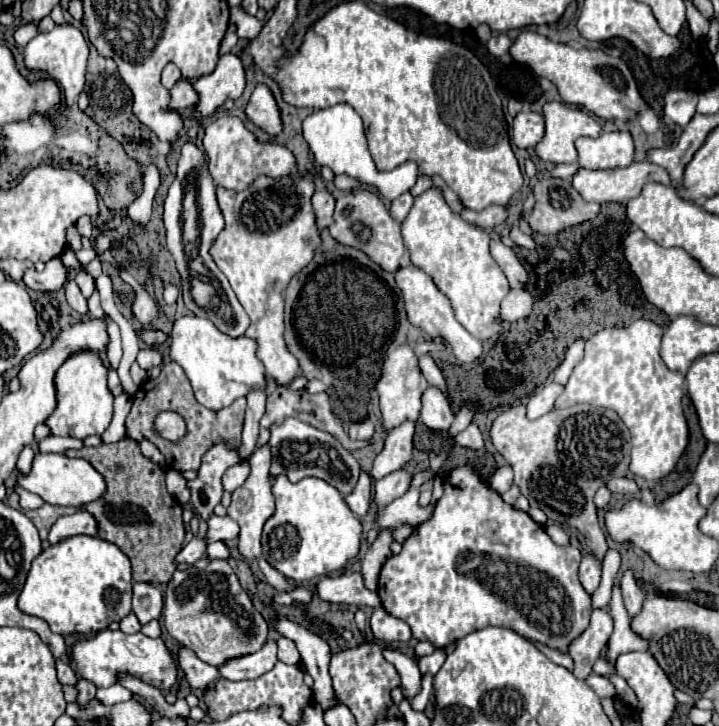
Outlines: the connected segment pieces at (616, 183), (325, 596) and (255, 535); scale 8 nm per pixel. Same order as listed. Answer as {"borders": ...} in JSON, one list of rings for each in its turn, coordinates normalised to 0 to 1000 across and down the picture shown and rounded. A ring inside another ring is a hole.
{"borders":[[[[901,220],[893,223],[879,223],[876,229],[868,231],[854,231],[854,234],[815,234],[809,231],[798,245],[796,245],[796,256],[815,273],[823,278],[862,278],[871,281],[873,275],[885,273],[893,264],[893,256],[898,251],[918,251],[924,256],[935,256],[935,248],[929,242],[929,237],[921,229],[912,229]]],[[[503,788],[473,791],[473,793],[453,793],[439,807],[442,824],[465,832],[492,832],[492,835],[529,835],[526,818],[509,813]]],[[[364,614],[348,631],[348,656],[331,675],[323,678],[323,694],[317,697],[317,711],[328,716],[334,725],[334,763],[342,771],[356,771],[364,763],[362,760],[364,725],[381,708],[381,683],[378,683],[378,664],[373,647],[376,647],[376,620],[373,614]]]]}

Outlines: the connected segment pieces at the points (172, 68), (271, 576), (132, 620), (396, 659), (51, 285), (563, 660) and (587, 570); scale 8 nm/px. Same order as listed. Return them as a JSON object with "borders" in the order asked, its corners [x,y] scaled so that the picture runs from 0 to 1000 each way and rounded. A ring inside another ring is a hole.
{"borders":[[[[231,88],[231,94],[225,96],[225,116],[231,118],[231,121],[239,121],[245,113],[250,110],[250,96],[248,96],[248,91],[245,88]]],[[[359,769],[359,780],[362,780],[364,791],[370,793],[370,799],[373,799],[373,804],[376,804],[378,810],[384,810],[384,813],[389,813],[389,815],[406,815],[409,807],[406,807],[387,785],[381,785],[367,769]]],[[[181,843],[175,851],[170,851],[170,857],[167,857],[167,868],[175,871],[175,873],[186,873],[186,871],[195,868],[195,857],[192,857],[192,851],[189,851],[186,843]]],[[[534,893],[534,906],[540,912],[548,915],[551,926],[556,928],[556,945],[559,945],[559,953],[565,961],[576,961],[579,956],[584,956],[584,923],[581,923],[581,915],[562,904],[559,898],[554,895],[540,895]]],[[[70,358],[61,369],[61,375],[50,375],[42,369],[33,377],[33,391],[50,402],[81,402],[95,388],[95,372],[86,364],[86,358]]],[[[745,887],[745,890],[748,890],[748,895],[751,895],[754,901],[759,901],[771,915],[776,915],[776,917],[784,917],[784,920],[796,923],[796,912],[793,912],[793,904],[790,904],[790,901],[782,901],[782,898],[768,895],[768,893],[762,893],[762,890],[754,890],[754,887]]],[[[818,760],[807,777],[807,802],[815,815],[823,818],[832,810],[834,791],[837,791],[837,774],[832,769],[826,769],[823,760]]]]}

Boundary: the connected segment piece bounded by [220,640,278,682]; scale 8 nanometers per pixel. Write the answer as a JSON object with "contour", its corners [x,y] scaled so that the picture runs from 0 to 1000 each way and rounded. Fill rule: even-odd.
{"contour":[[[373,882],[362,898],[356,901],[345,901],[328,909],[320,909],[314,917],[306,920],[306,928],[314,937],[331,939],[331,937],[353,937],[362,934],[364,928],[376,926],[381,920],[381,915],[387,912],[384,906],[384,884]]]}

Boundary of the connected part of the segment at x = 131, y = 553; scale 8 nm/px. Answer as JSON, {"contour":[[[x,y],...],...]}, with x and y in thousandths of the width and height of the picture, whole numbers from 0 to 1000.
{"contour":[[[181,603],[161,612],[142,612],[136,617],[114,617],[103,625],[95,620],[92,628],[122,634],[147,658],[147,683],[114,700],[128,705],[136,716],[139,741],[161,749],[181,769],[186,802],[206,802],[214,807],[234,804],[245,785],[242,763],[253,755],[256,725],[253,700],[231,675],[228,647],[197,628],[192,609]]]}

